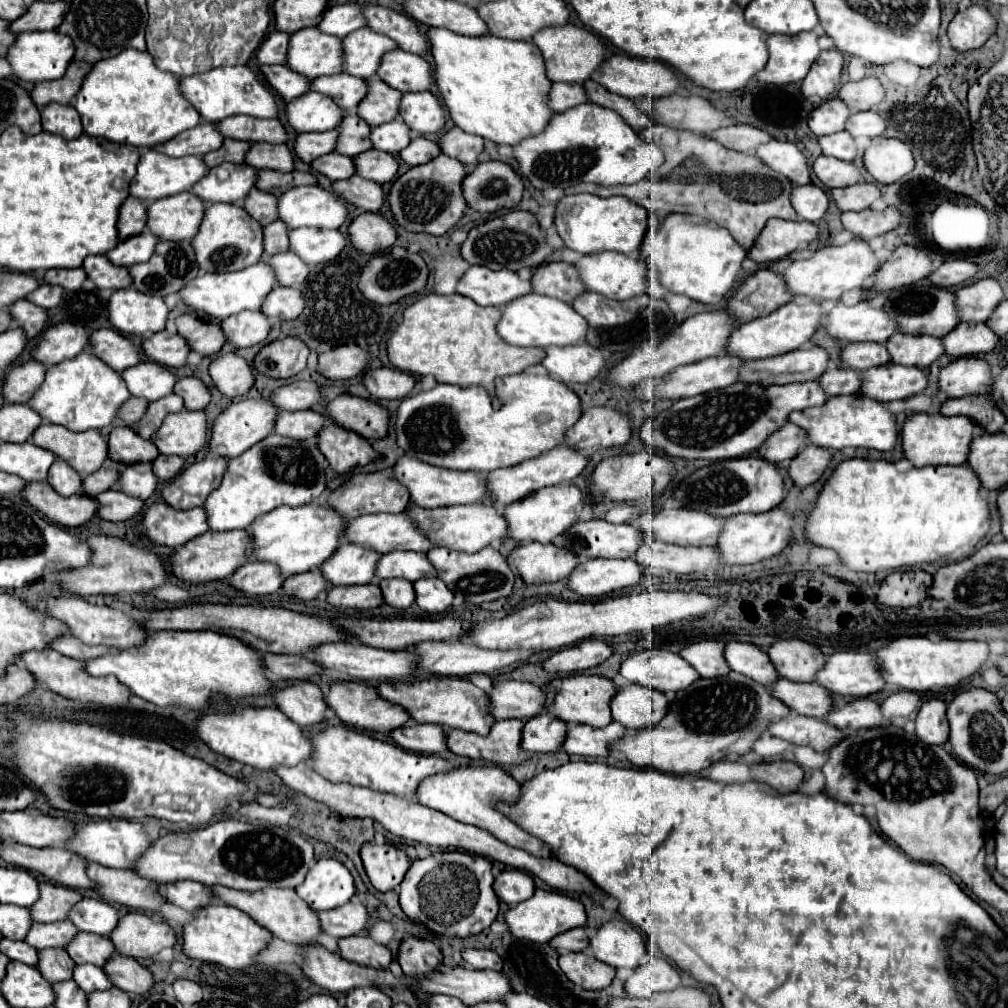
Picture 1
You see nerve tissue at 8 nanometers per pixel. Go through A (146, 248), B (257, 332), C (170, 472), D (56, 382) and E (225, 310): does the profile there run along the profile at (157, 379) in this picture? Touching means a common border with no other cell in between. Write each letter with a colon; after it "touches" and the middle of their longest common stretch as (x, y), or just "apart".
A: apart
B: apart
C: apart
D: touches (126, 385)
E: apart

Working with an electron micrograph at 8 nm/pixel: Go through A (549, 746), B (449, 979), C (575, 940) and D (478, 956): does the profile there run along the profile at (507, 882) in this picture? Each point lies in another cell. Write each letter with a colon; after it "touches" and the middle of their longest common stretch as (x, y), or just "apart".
A: apart
B: apart
C: apart
D: apart

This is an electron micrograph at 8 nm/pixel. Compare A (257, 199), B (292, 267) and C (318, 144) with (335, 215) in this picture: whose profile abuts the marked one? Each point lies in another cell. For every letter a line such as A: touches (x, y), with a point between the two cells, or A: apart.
A: touches (277, 209)
B: apart
C: apart

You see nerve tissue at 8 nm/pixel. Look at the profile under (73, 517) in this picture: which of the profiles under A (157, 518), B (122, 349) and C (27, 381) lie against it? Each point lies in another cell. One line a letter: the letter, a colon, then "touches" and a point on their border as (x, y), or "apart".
A: apart
B: apart
C: apart

